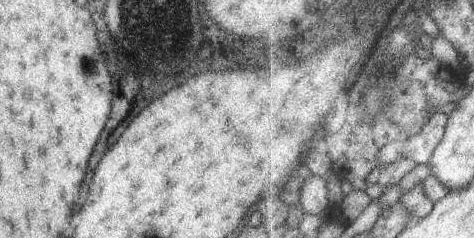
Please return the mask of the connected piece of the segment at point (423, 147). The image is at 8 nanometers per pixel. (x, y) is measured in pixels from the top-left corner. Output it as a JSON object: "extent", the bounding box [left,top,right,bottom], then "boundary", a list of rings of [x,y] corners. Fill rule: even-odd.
{"extent":[379,112,450,165],"boundary":[[[436,112],[419,136],[387,145],[387,148],[379,153],[379,165],[391,165],[401,159],[415,159],[418,165],[431,164],[435,149],[445,140],[450,119],[447,113]]]}

